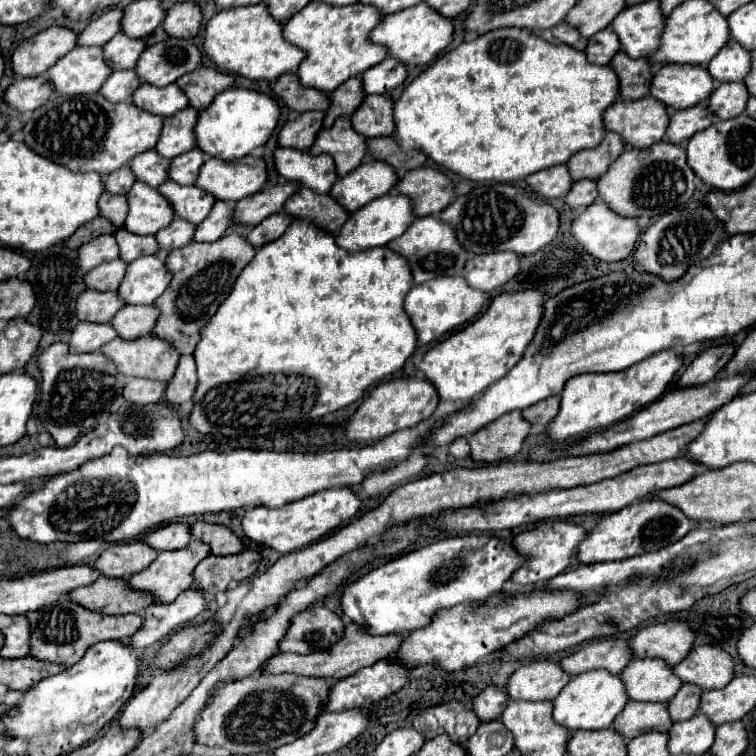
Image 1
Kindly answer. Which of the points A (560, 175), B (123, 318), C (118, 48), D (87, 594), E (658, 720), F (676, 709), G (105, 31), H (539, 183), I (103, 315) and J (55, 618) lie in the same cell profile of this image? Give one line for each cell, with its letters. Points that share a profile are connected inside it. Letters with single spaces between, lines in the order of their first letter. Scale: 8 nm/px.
A H
B
C
D
E
F
G
I
J

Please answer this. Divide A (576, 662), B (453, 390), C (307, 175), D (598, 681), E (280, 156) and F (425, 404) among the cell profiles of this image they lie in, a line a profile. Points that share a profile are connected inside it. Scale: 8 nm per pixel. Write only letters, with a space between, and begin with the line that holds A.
A
B
C E
D
F

